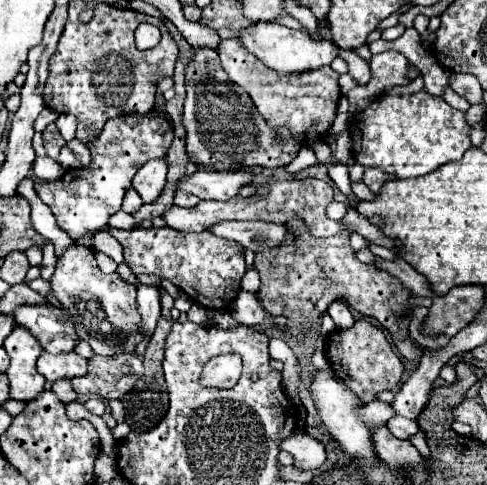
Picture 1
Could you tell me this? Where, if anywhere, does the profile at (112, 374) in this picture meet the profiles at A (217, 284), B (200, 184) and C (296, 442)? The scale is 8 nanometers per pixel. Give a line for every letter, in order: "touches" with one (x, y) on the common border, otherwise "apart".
A: apart
B: apart
C: apart

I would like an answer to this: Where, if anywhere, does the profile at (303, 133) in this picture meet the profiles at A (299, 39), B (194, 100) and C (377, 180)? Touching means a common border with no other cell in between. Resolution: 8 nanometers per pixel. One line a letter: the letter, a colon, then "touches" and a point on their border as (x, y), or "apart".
A: touches (270, 67)
B: touches (254, 103)
C: apart

